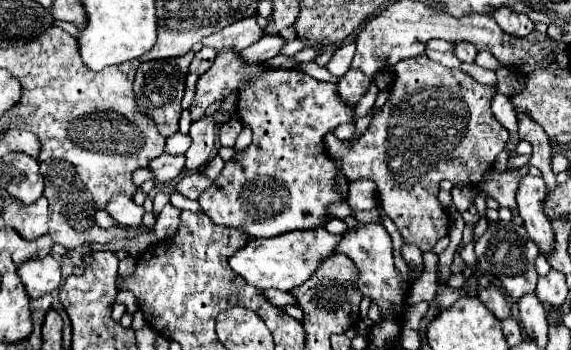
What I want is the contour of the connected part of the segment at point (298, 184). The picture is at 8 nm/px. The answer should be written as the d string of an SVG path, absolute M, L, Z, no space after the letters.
M223 48L217 52L213 66L197 80L195 100L191 104L193 122L201 118L213 102L223 102L227 96L237 94L237 116L239 120L251 128L253 142L233 160L225 162L221 176L201 194L199 204L201 210L221 226L245 230L251 238L273 238L277 234L293 232L293 230L313 230L325 226L335 216L329 212L331 204L345 202L345 196L337 192L337 162L325 150L323 136L333 132L339 124L347 124L355 120L355 106L341 100L337 94L337 86L331 82L315 80L313 76L301 70L281 70L271 68L265 62L249 64L241 58L239 50Z

